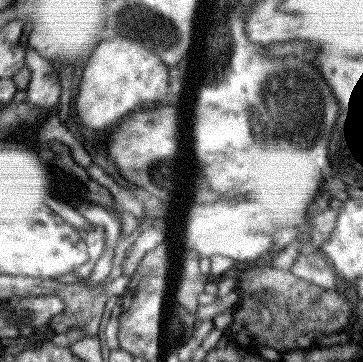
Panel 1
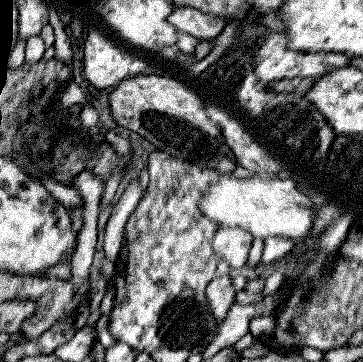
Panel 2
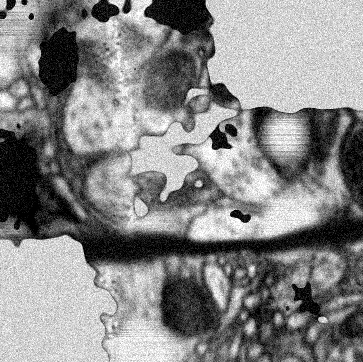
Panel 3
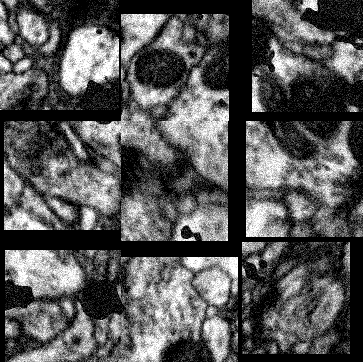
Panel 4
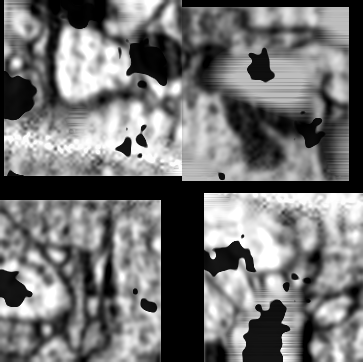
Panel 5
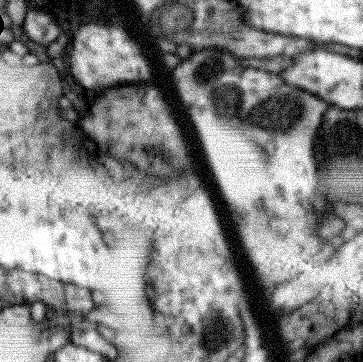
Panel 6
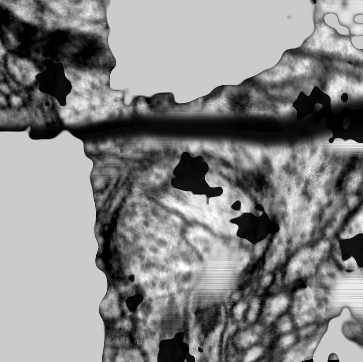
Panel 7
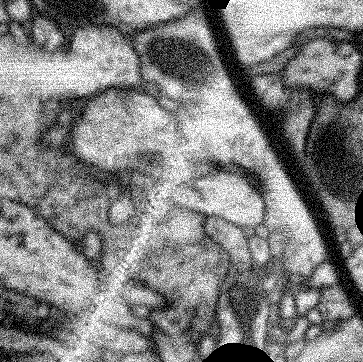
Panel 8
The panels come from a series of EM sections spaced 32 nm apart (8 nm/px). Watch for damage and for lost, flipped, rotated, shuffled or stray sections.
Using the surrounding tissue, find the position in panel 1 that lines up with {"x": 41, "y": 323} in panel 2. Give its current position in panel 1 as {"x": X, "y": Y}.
{"x": 64, "y": 318}

